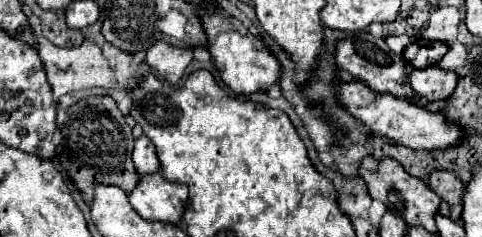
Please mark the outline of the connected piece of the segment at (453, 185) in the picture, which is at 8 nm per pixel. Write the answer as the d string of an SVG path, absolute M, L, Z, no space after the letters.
M435 169L429 173L429 187L441 197L439 213L459 221L461 219L461 193L465 187L463 181L453 171Z

